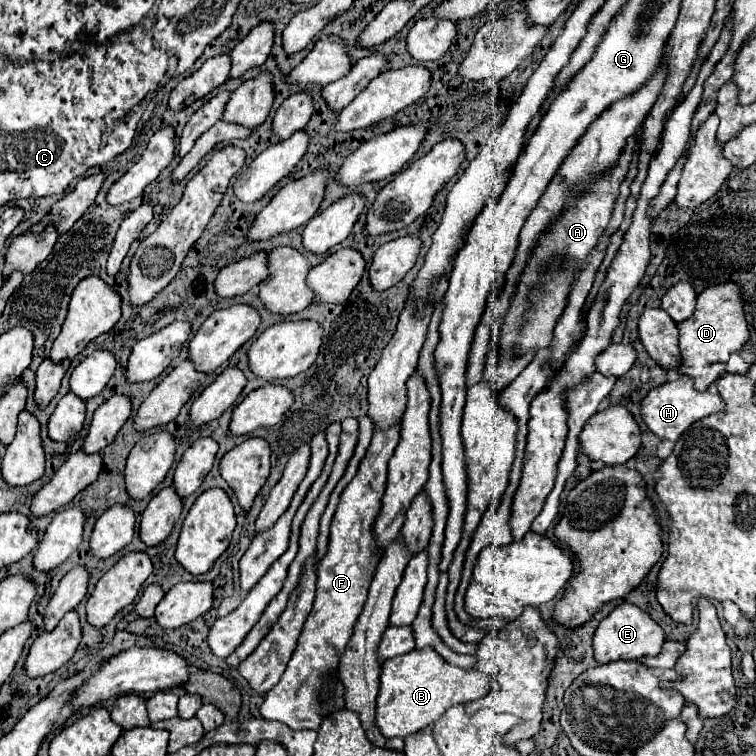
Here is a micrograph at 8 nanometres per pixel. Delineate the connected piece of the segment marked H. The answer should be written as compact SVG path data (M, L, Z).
M680 374L676 380L666 382L654 390L642 400L642 416L648 428L658 434L662 440L678 440L678 436L690 428L696 420L702 420L706 416L712 416L720 410L726 410L726 402L722 402L722 396L718 392L698 392L694 388L694 378L688 374Z

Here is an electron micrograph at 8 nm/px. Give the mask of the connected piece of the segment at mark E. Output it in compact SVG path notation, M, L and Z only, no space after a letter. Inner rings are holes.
M620 604L614 608L596 628L594 632L594 658L598 664L614 662L614 660L642 660L646 656L656 656L666 642L662 628L638 606L634 604Z

